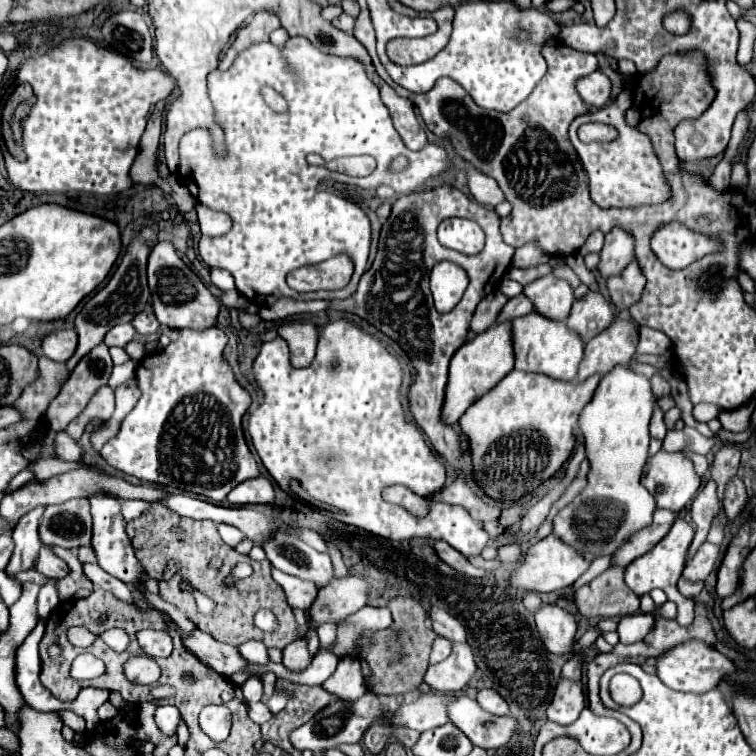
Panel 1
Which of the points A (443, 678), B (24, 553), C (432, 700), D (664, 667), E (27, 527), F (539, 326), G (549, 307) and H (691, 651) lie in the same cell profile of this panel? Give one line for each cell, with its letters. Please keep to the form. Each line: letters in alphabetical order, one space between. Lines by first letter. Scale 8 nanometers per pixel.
A
B E
C
D H
F
G

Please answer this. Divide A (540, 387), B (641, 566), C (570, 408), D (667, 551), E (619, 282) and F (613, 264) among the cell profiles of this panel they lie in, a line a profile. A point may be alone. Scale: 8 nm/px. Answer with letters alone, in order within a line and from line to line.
A C
B D
E
F

